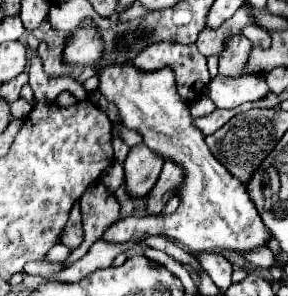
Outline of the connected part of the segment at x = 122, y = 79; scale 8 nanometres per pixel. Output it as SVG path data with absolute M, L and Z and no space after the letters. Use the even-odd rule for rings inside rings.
M80 27L64 45L62 61L66 65L100 65L98 67L98 91L118 107L122 123L128 129L140 131L144 143L164 159L172 159L184 169L184 183L180 187L180 207L172 215L154 215L154 217L124 217L112 223L102 239L110 243L140 241L148 235L166 235L178 239L186 245L188 251L212 251L228 249L236 253L248 253L256 247L268 245L272 239L266 231L254 203L244 191L244 183L234 179L226 167L210 153L204 143L204 135L192 125L192 115L188 105L182 103L174 83L174 71L162 67L158 71L138 71L132 61L126 63L106 63L102 55L102 35L96 27ZM104 65L104 67L102 67Z

